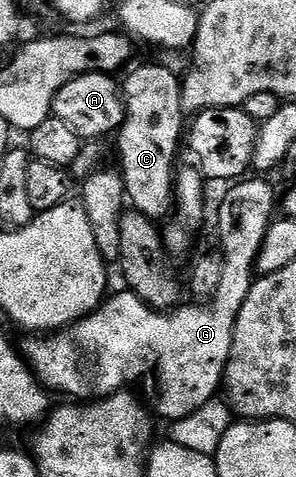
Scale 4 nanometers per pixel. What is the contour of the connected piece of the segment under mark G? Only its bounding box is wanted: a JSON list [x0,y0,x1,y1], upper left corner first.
[22,178,278,422]

